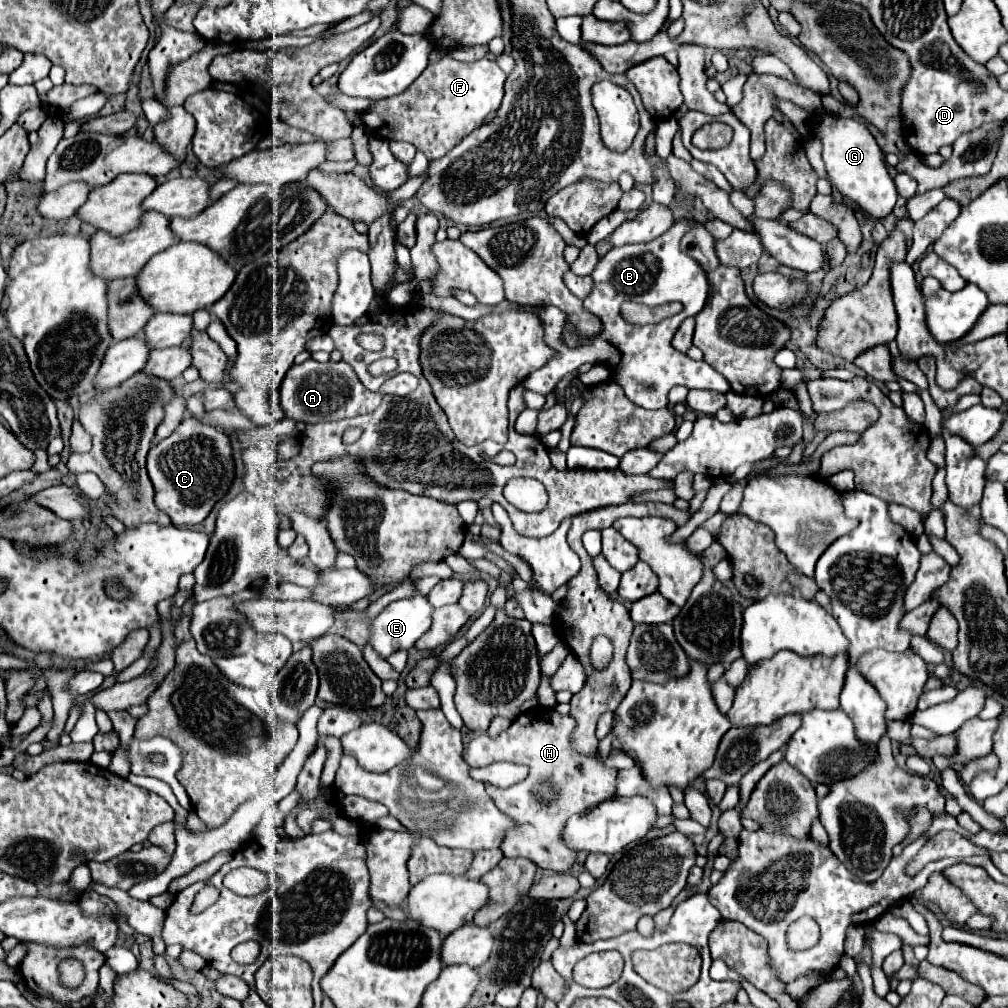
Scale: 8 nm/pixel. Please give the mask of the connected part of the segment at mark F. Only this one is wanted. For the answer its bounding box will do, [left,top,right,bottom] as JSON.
[362,55,506,161]

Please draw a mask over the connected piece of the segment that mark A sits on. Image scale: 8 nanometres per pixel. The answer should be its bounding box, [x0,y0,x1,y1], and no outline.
[278,359,382,423]

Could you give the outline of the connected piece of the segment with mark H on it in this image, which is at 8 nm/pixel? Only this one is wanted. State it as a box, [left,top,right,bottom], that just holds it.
[464,707,618,873]

